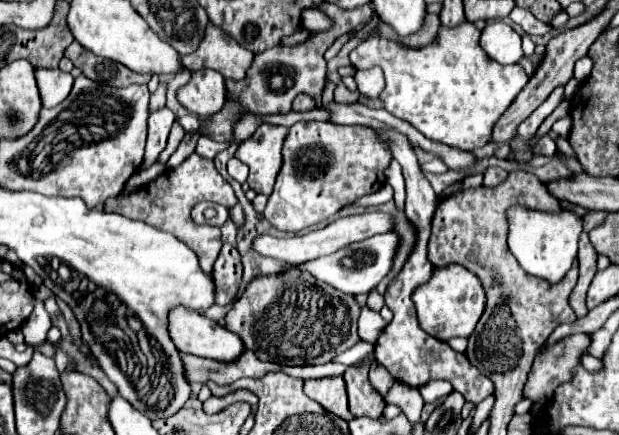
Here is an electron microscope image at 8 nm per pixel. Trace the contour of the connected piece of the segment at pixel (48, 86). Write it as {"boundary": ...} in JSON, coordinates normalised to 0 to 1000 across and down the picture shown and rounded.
{"boundary":[[[58,159],[58,191],[68,241],[90,246],[113,218],[120,177],[97,159]]]}

